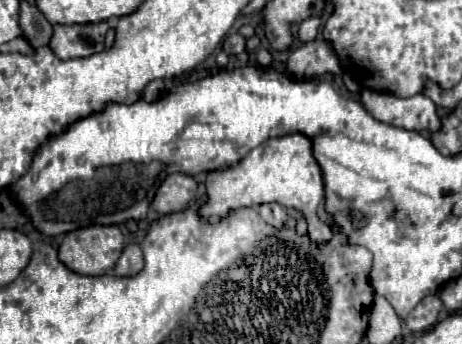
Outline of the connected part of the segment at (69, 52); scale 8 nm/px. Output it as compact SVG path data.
M107 22L97 24L55 24L53 36L49 40L49 48L57 58L69 60L69 58L81 58L91 56L99 50L103 50L103 38L109 30Z

